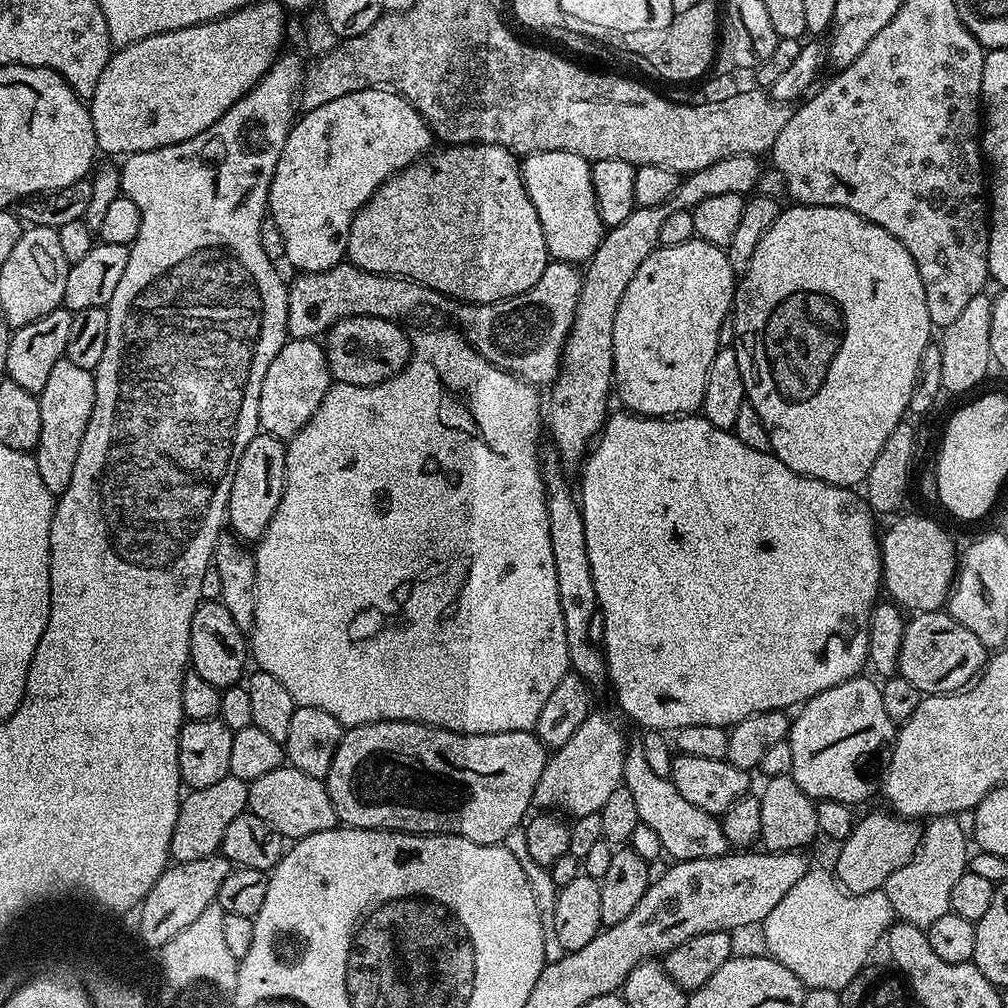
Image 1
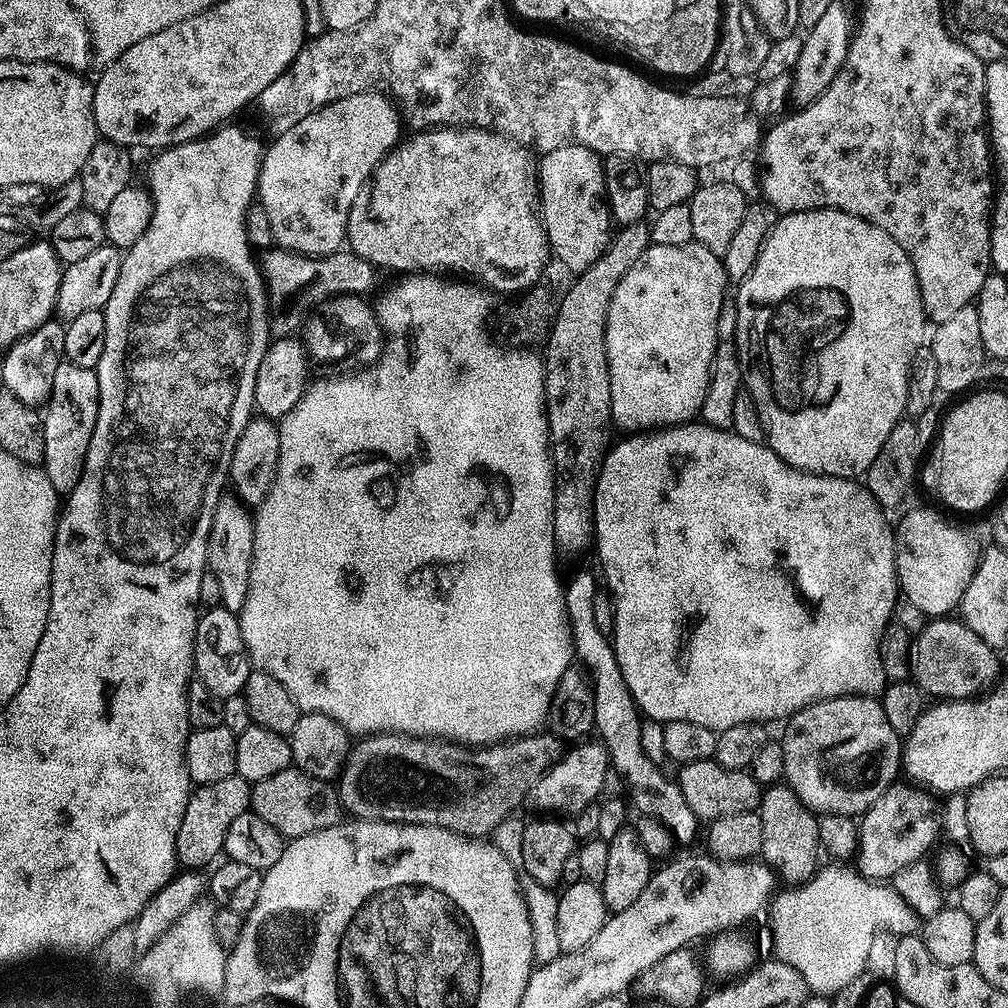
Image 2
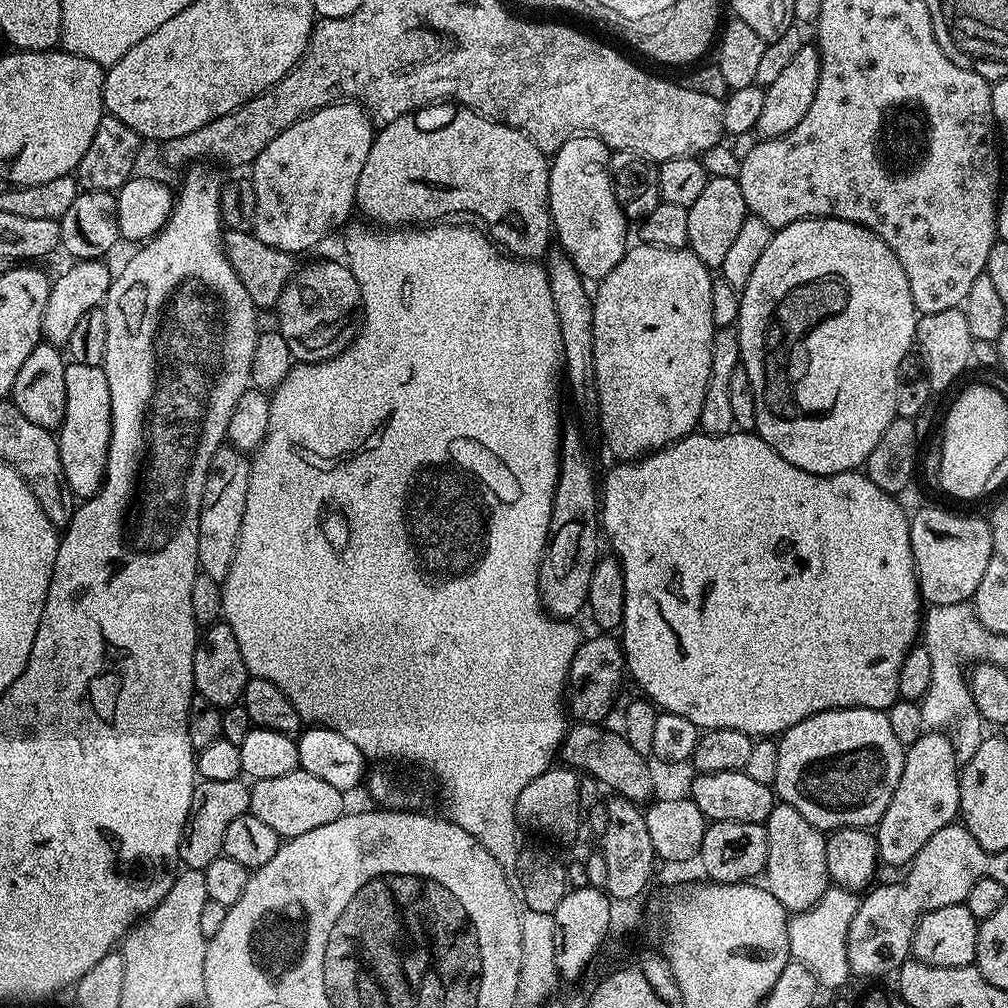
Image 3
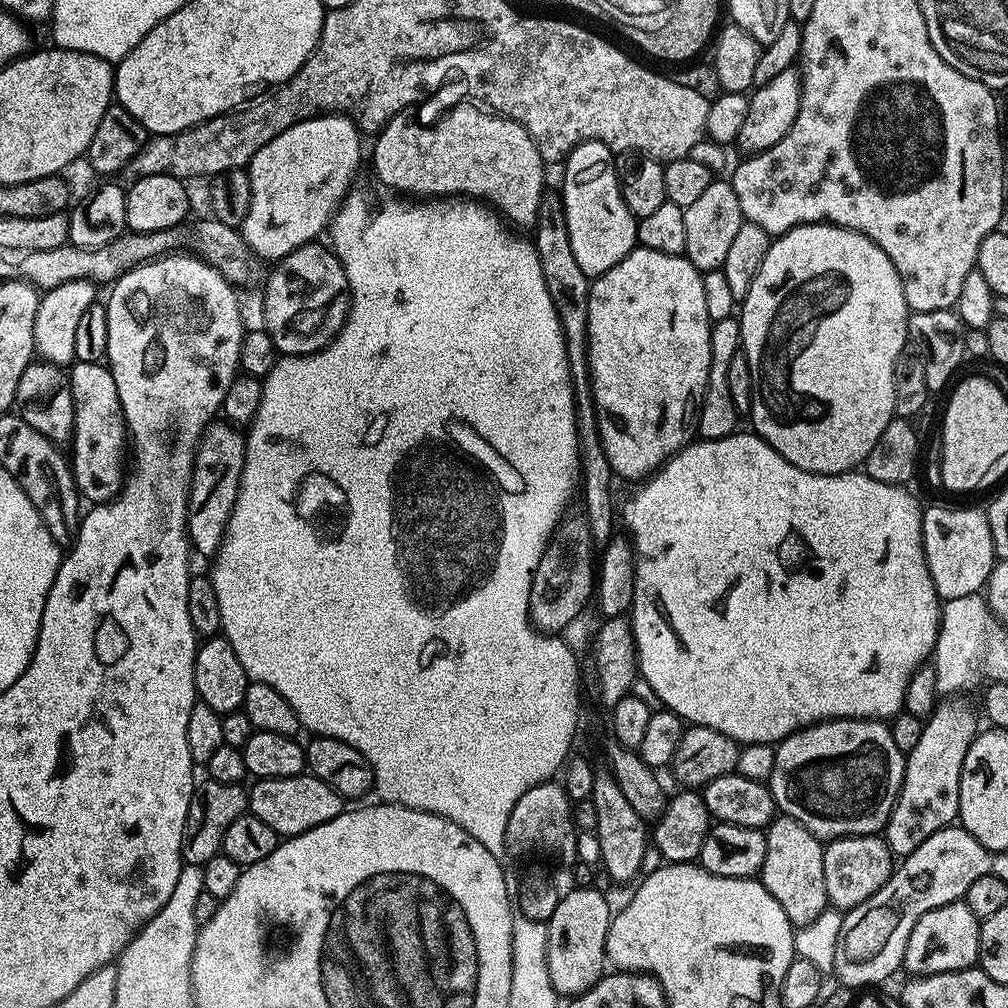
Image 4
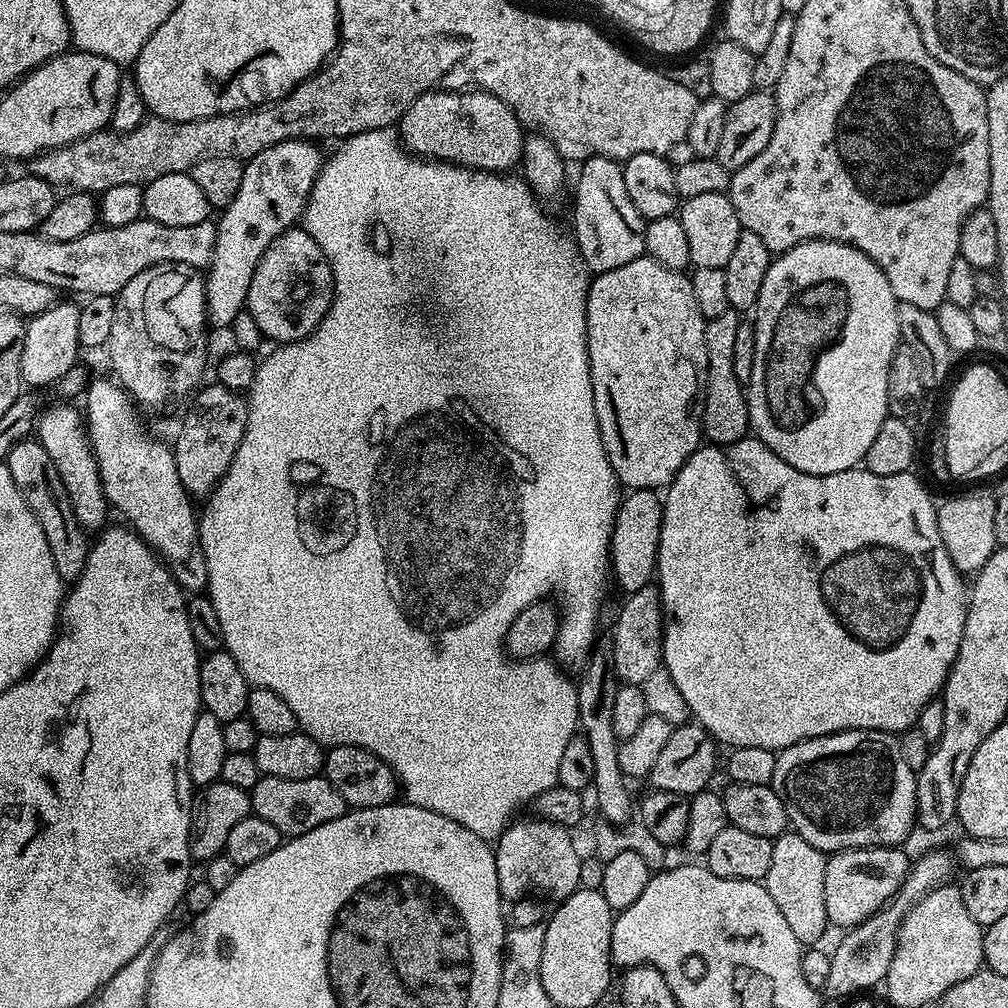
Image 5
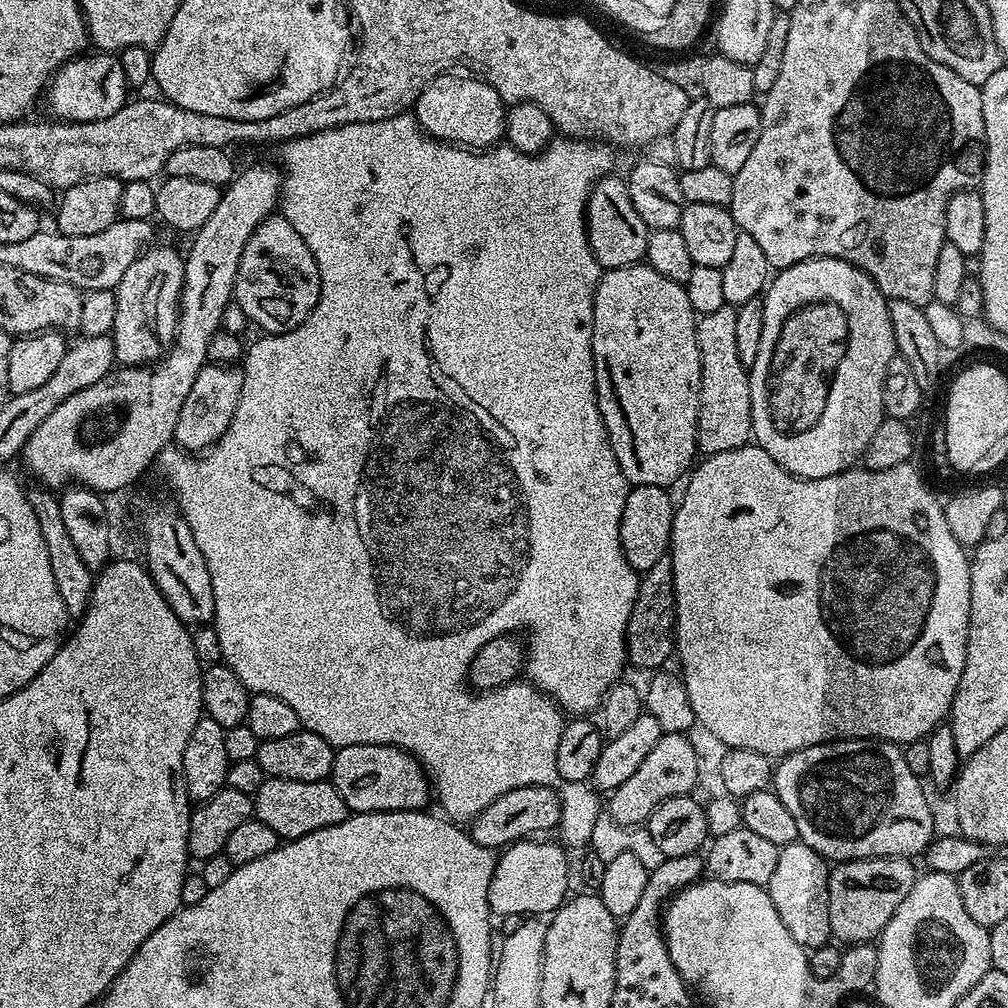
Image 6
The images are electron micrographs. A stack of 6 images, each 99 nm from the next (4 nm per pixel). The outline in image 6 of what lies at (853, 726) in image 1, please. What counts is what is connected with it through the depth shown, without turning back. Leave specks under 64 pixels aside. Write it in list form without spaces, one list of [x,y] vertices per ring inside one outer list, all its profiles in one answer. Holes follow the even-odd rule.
[[[834,740],[830,744],[815,744],[809,748],[798,750],[794,754],[783,757],[774,768],[774,791],[782,798],[782,806],[790,810],[794,823],[798,825],[800,840],[810,846],[816,853],[828,862],[843,862],[845,860],[869,860],[875,856],[907,856],[916,858],[924,854],[928,845],[934,839],[932,830],[932,805],[930,797],[924,793],[921,777],[918,777],[906,767],[906,758],[901,745],[890,744],[887,740]]]

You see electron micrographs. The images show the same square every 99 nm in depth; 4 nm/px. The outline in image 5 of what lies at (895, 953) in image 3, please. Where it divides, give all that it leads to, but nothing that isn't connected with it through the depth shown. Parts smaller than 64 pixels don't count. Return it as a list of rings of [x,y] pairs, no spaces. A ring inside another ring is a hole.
[[[934,850],[911,863],[903,886],[888,903],[884,904],[870,918],[849,929],[836,950],[831,955],[830,976],[825,989],[836,998],[848,998],[870,990],[868,988],[880,983],[887,977],[894,950],[896,949],[896,932],[901,926],[910,908],[920,901],[930,890],[947,883],[952,872],[954,860],[951,853]]]

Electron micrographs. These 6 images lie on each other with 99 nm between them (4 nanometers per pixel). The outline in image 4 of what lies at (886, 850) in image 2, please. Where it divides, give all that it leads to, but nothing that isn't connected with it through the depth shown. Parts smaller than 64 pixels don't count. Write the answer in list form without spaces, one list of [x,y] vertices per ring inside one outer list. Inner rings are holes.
[[[944,698],[931,716],[924,721],[918,746],[907,753],[904,785],[896,795],[896,806],[882,835],[888,841],[893,857],[903,858],[917,850],[926,838],[948,827],[960,815],[960,775],[966,750],[970,750],[978,725],[972,708],[964,700]]]

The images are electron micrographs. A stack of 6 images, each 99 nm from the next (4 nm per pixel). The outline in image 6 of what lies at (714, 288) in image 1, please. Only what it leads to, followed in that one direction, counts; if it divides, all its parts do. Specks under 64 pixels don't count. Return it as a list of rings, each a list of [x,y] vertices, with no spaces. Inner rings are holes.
[[[647,262],[625,268],[609,268],[600,277],[592,311],[596,401],[614,458],[618,458],[618,466],[622,466],[622,474],[629,485],[672,486],[680,475],[683,477],[693,467],[697,459],[696,419],[700,409],[697,319],[690,306],[690,298],[686,298],[684,285],[662,278],[662,274],[658,274],[658,270],[651,268]]]

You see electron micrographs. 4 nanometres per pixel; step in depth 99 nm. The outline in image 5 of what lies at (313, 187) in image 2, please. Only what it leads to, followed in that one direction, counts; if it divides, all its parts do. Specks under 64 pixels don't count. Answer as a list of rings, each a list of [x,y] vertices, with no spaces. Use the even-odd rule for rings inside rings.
[[[287,140],[262,150],[262,154],[244,164],[242,186],[238,186],[238,194],[234,194],[234,200],[219,213],[220,220],[215,221],[214,254],[203,277],[204,296],[208,300],[207,315],[210,317],[211,327],[212,324],[216,328],[222,327],[223,324],[224,327],[231,326],[238,313],[245,311],[250,278],[254,276],[254,269],[258,266],[260,256],[270,246],[270,242],[278,238],[278,234],[293,227],[303,217],[304,208],[308,204],[308,195],[322,163],[322,155],[320,156],[316,148],[319,147],[310,140]]]

